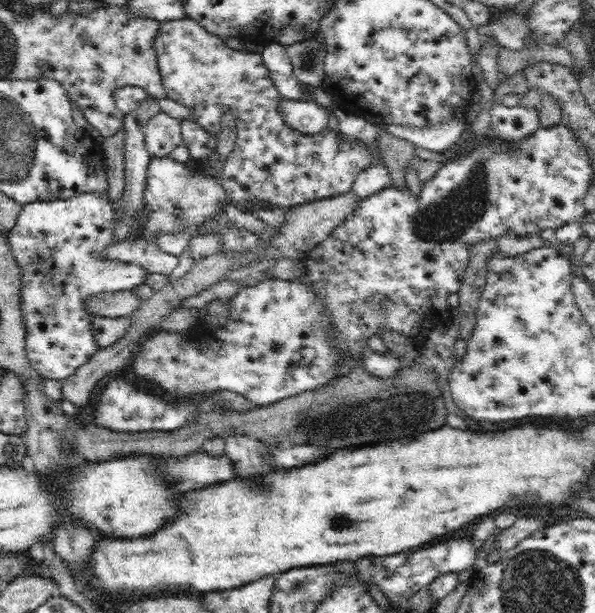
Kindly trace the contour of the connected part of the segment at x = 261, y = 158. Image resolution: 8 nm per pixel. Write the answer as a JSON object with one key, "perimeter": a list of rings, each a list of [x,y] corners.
{"perimeter":[[[190,17],[178,18],[178,20],[168,20],[160,23],[160,28],[156,33],[153,40],[153,47],[156,51],[156,58],[158,63],[158,68],[161,74],[161,79],[165,88],[165,96],[187,106],[192,111],[193,119],[205,128],[206,132],[209,132],[212,136],[217,136],[222,128],[222,116],[224,112],[231,110],[236,115],[235,127],[236,127],[236,142],[230,156],[228,159],[221,163],[219,170],[217,171],[217,176],[219,178],[220,185],[224,188],[229,203],[235,208],[242,210],[244,212],[252,212],[253,210],[260,210],[264,206],[271,206],[271,208],[282,208],[284,211],[288,212],[292,208],[298,208],[304,204],[318,201],[322,199],[328,199],[337,195],[342,195],[352,190],[352,184],[356,179],[356,176],[369,168],[371,165],[376,165],[381,162],[381,157],[378,151],[374,151],[376,148],[376,142],[368,141],[366,143],[354,139],[352,137],[346,136],[344,133],[336,133],[332,129],[324,128],[319,133],[314,134],[301,134],[297,130],[290,128],[282,115],[279,113],[279,105],[282,99],[282,95],[276,90],[272,78],[270,78],[270,73],[268,72],[267,66],[265,65],[264,59],[260,52],[250,52],[246,50],[235,50],[226,45],[220,37],[208,32],[208,29],[202,27],[198,21],[190,19]]]}

